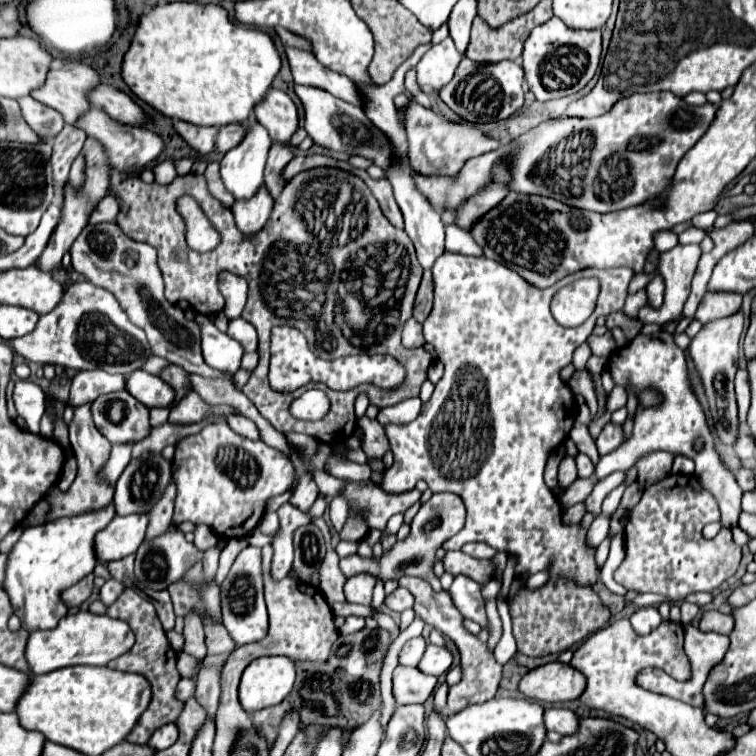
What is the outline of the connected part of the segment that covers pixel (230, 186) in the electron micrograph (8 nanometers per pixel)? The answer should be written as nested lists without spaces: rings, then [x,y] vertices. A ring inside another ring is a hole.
[[[253,116],[247,120],[247,126],[243,142],[221,160],[221,180],[235,200],[249,200],[263,186],[263,168],[271,148],[267,130]]]

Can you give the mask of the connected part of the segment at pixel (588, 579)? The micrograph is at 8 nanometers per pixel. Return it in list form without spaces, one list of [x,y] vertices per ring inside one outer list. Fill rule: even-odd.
[[[445,252],[441,258],[437,258],[437,262],[435,262],[431,272],[433,272],[433,284],[435,284],[435,298],[433,298],[433,310],[427,316],[427,320],[423,322],[423,336],[425,336],[425,342],[429,342],[437,350],[439,358],[443,360],[445,374],[435,384],[435,390],[433,390],[429,402],[423,404],[419,416],[413,422],[409,422],[409,424],[385,424],[383,426],[385,428],[385,436],[389,440],[389,448],[393,452],[393,464],[389,468],[385,468],[385,472],[381,476],[381,482],[379,482],[379,488],[385,490],[387,494],[403,494],[403,492],[413,490],[419,480],[425,480],[429,490],[433,490],[433,492],[453,492],[453,494],[461,496],[461,500],[463,500],[463,504],[467,508],[467,522],[465,522],[465,526],[453,538],[449,538],[449,542],[443,544],[443,548],[457,550],[457,548],[461,548],[467,542],[485,542],[491,548],[495,548],[497,552],[505,552],[507,556],[517,560],[515,576],[527,576],[529,578],[529,576],[533,576],[537,572],[545,572],[547,570],[549,578],[565,578],[565,580],[575,582],[577,586],[593,586],[599,580],[599,566],[595,562],[595,548],[587,544],[587,530],[581,524],[563,524],[561,502],[545,486],[545,482],[543,482],[543,468],[545,468],[549,452],[553,448],[557,448],[569,436],[569,430],[571,430],[571,426],[575,422],[575,416],[577,416],[575,396],[571,394],[569,386],[559,380],[559,370],[571,362],[573,350],[587,340],[587,336],[593,332],[595,320],[599,316],[607,316],[611,312],[623,310],[623,304],[625,304],[625,298],[627,298],[627,288],[629,288],[631,278],[633,278],[633,270],[623,268],[623,266],[621,268],[609,268],[609,270],[585,268],[585,270],[579,270],[575,274],[565,276],[563,280],[553,284],[551,288],[533,288],[529,282],[525,282],[525,278],[521,278],[519,274],[515,274],[513,270],[509,270],[507,266],[503,266],[503,264],[499,264],[495,260]],[[583,276],[597,276],[601,280],[601,294],[599,294],[599,300],[597,300],[597,308],[591,314],[591,318],[587,322],[583,322],[581,326],[577,326],[577,328],[563,328],[551,316],[549,302],[553,298],[553,292],[563,288],[567,282],[573,282],[573,280],[583,278]]]

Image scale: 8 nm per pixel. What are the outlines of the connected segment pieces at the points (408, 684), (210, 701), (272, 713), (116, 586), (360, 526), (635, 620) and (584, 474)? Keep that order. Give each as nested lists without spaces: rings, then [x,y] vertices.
[[[397,666],[393,672],[393,696],[397,704],[423,704],[437,688],[437,678],[417,668]]]
[[[225,654],[219,656],[207,656],[205,666],[201,668],[201,674],[197,676],[197,702],[203,706],[207,718],[215,720],[217,706],[219,706],[219,670],[225,662]]]
[[[281,702],[273,708],[265,708],[265,710],[259,710],[259,712],[251,714],[253,716],[253,726],[267,736],[269,746],[273,746],[273,742],[277,738],[277,726],[279,726],[281,718],[285,716],[285,712],[289,712],[289,710],[291,710],[291,704]]]
[[[109,578],[109,580],[101,586],[101,590],[99,590],[99,600],[101,600],[105,606],[111,606],[111,604],[115,602],[115,598],[121,594],[123,588],[125,588],[125,586],[123,586],[121,582]]]
[[[351,516],[347,518],[347,524],[341,530],[341,538],[343,540],[361,540],[367,534],[367,526],[361,520],[353,520]]]
[[[645,608],[645,610],[637,610],[631,616],[631,626],[637,634],[649,634],[653,628],[657,628],[661,624],[661,616],[657,612],[657,608]]]
[[[577,454],[577,472],[579,472],[579,478],[589,478],[593,474],[593,462],[585,456],[585,454]]]

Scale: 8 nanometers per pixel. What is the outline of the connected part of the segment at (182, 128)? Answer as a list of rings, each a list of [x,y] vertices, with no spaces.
[[[173,120],[175,130],[181,134],[181,138],[195,148],[201,154],[211,154],[215,150],[215,138],[217,138],[217,130],[219,128],[201,128],[201,126],[193,126],[189,122],[181,122],[181,120]]]

